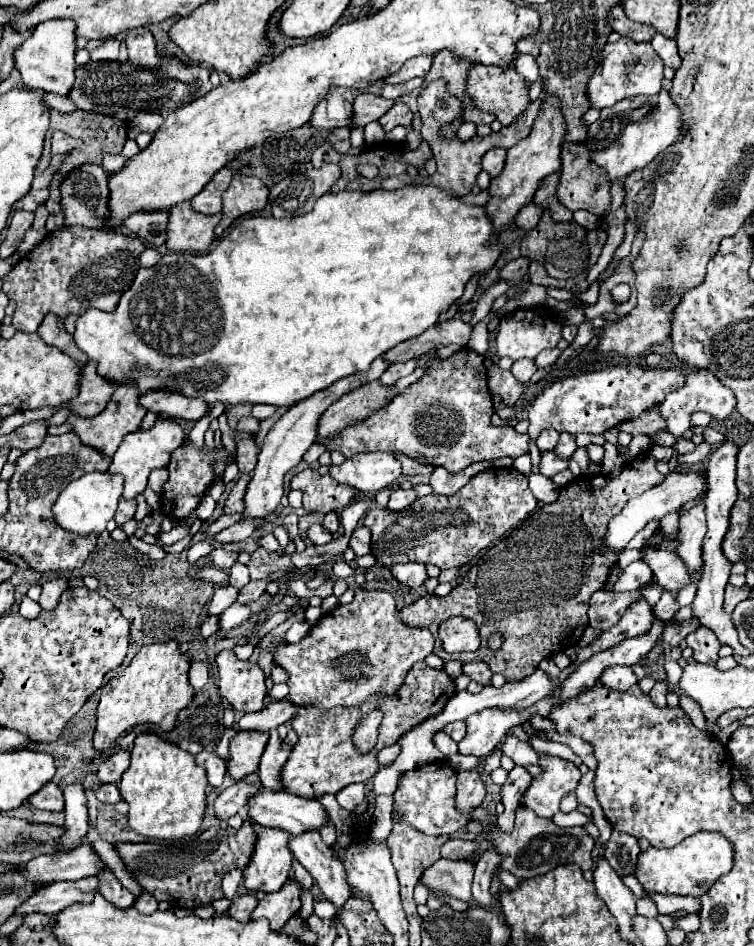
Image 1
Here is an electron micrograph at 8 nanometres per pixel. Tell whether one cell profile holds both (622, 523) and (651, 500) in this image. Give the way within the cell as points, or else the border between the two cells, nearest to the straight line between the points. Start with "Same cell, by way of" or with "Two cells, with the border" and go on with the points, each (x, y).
Same cell, by way of (636, 515)

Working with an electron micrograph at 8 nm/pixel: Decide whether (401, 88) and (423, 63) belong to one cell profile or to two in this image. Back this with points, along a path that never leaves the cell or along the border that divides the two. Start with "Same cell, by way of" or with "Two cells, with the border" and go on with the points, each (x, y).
Two cells, with the border (385, 84), (405, 83), (406, 81), (410, 81), (410, 79), (413, 78), (423, 78)

